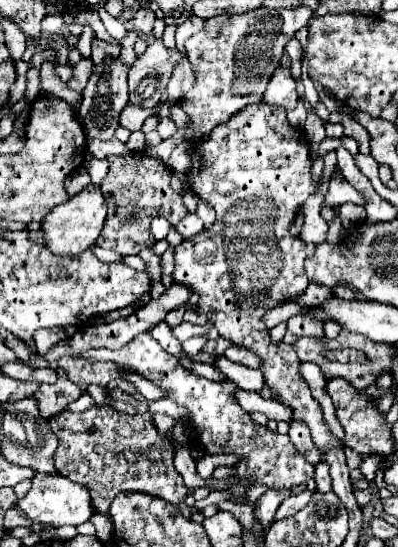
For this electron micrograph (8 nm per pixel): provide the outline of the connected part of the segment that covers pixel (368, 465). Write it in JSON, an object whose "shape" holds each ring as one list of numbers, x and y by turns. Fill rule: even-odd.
{"shape":[[374,454,372,456,368,456,362,461,362,465,360,465,359,469,364,474,369,483,374,480,377,466,382,461,382,459,382,455]]}

